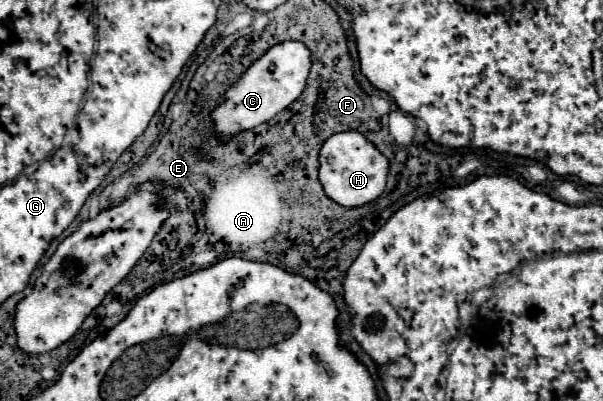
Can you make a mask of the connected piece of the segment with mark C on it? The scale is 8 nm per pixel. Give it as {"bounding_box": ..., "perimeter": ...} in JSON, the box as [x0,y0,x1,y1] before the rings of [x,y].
{"bounding_box":[212,40,312,138],"perimeter":[[[288,40],[272,46],[260,60],[256,60],[244,76],[226,92],[224,104],[220,104],[212,118],[222,138],[232,138],[242,130],[250,130],[262,122],[268,122],[278,112],[288,108],[304,90],[312,66],[312,54],[304,42]]]}

